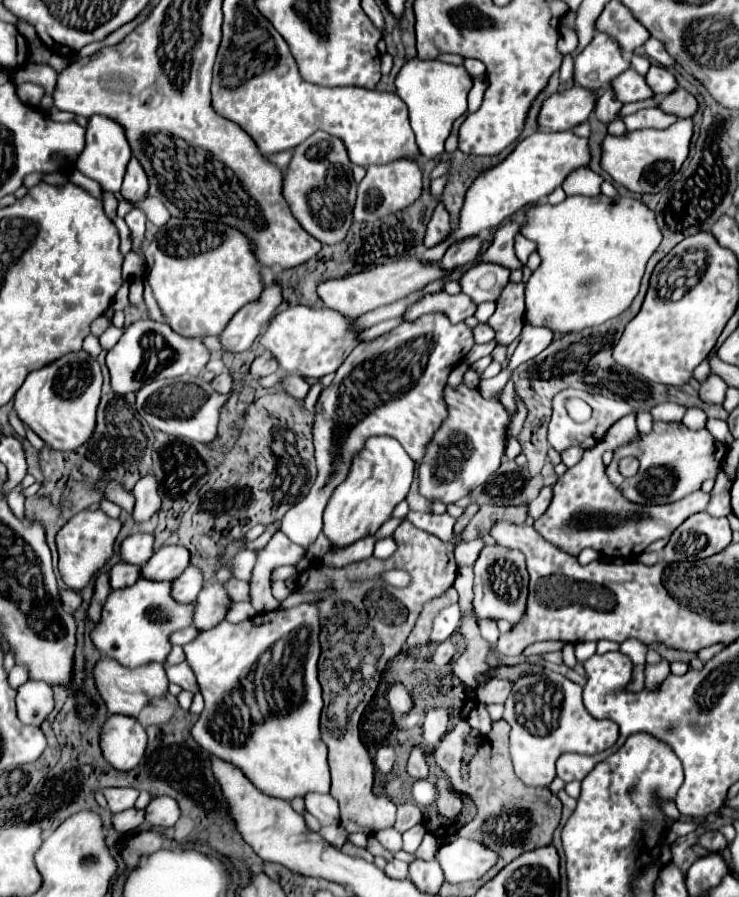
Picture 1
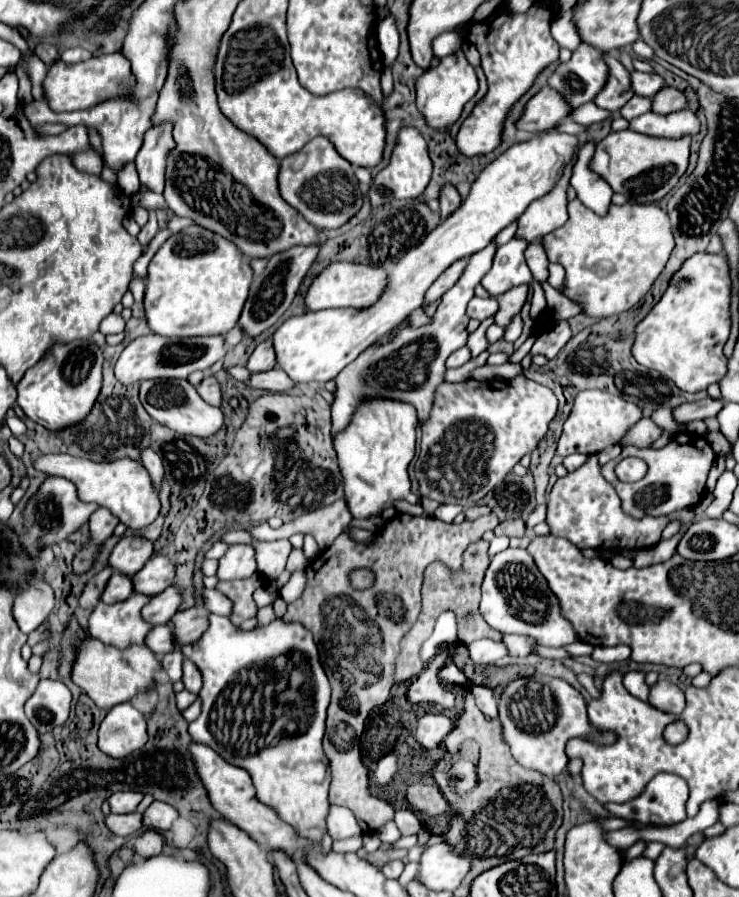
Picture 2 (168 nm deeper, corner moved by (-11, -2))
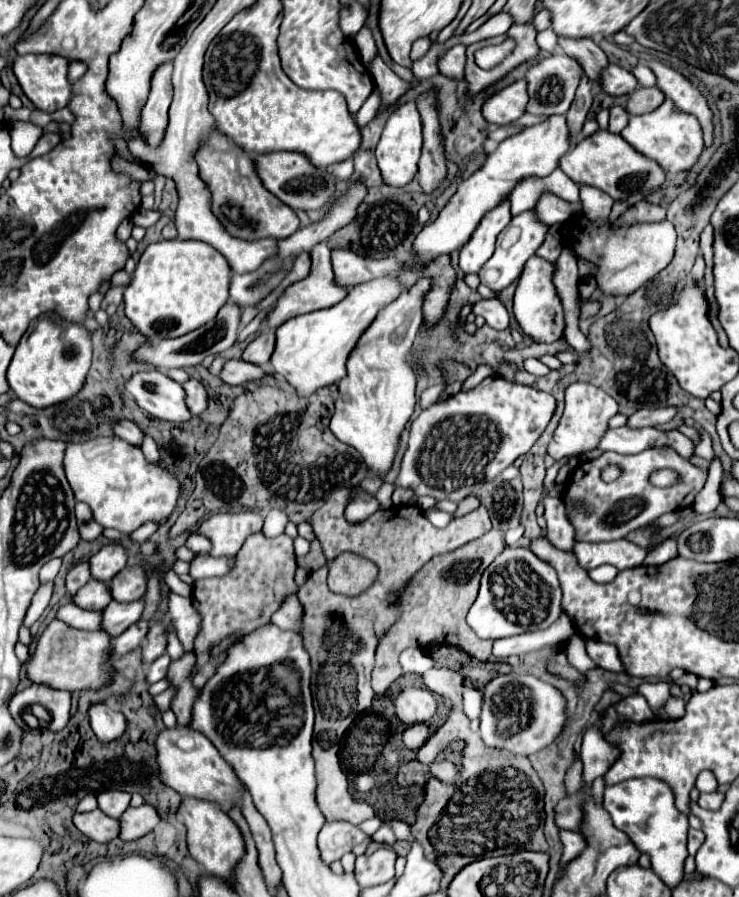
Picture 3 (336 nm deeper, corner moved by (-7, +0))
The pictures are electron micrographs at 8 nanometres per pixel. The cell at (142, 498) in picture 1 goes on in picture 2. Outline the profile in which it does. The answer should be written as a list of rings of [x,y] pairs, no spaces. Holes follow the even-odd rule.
[[[146,447],[146,451],[142,451],[142,455],[140,455],[140,461],[142,461],[142,465],[148,469],[148,473],[150,473],[150,477],[152,477],[152,481],[154,481],[156,489],[160,489],[160,481],[162,481],[162,475],[164,475],[162,459],[160,459],[150,447]]]

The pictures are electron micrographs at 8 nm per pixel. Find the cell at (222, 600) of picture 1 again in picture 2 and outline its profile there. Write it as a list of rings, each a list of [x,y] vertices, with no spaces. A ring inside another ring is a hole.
[[[198,605],[186,611],[180,611],[178,615],[174,615],[172,619],[172,635],[174,635],[174,645],[178,649],[182,649],[188,643],[194,643],[198,637],[202,637],[202,633],[208,627],[208,611]]]

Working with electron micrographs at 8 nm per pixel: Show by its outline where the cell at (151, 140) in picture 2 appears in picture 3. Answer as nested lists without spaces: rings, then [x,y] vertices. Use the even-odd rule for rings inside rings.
[[[162,65],[158,73],[154,73],[154,83],[150,89],[150,97],[142,109],[142,139],[150,147],[158,147],[166,133],[168,125],[168,107],[172,101],[172,65]]]

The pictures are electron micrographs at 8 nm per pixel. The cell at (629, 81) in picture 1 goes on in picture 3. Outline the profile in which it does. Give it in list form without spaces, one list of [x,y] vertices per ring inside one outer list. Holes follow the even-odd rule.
[[[622,105],[610,107],[610,125],[608,125],[608,131],[620,133],[626,127],[628,119],[630,119],[630,115],[628,115],[628,111]]]

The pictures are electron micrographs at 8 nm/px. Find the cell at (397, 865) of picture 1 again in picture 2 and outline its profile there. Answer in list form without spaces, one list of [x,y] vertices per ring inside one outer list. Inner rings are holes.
[[[388,861],[384,867],[380,867],[380,871],[388,877],[388,879],[398,879],[400,873],[404,869],[404,863],[402,861]]]

